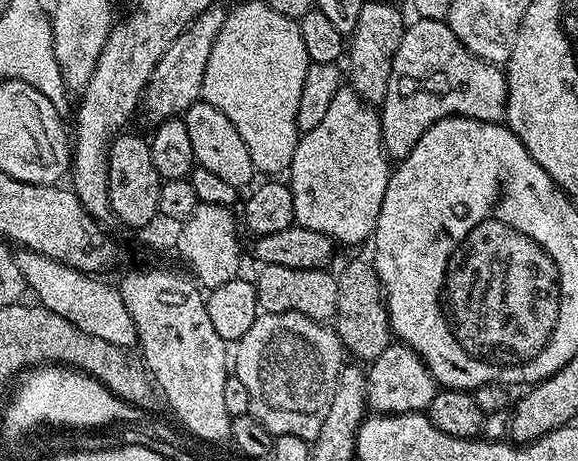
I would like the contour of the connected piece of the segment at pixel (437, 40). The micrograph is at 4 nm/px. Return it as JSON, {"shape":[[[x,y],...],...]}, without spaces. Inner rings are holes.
{"shape":[[[415,19],[407,23],[406,33],[400,42],[400,50],[396,50],[396,58],[392,58],[392,74],[388,78],[388,94],[380,105],[382,117],[382,148],[391,161],[401,162],[420,142],[429,128],[449,116],[467,116],[473,120],[483,120],[489,124],[501,124],[506,118],[506,74],[499,65],[490,64],[473,56],[459,42],[456,34],[452,34],[445,19]]]}

